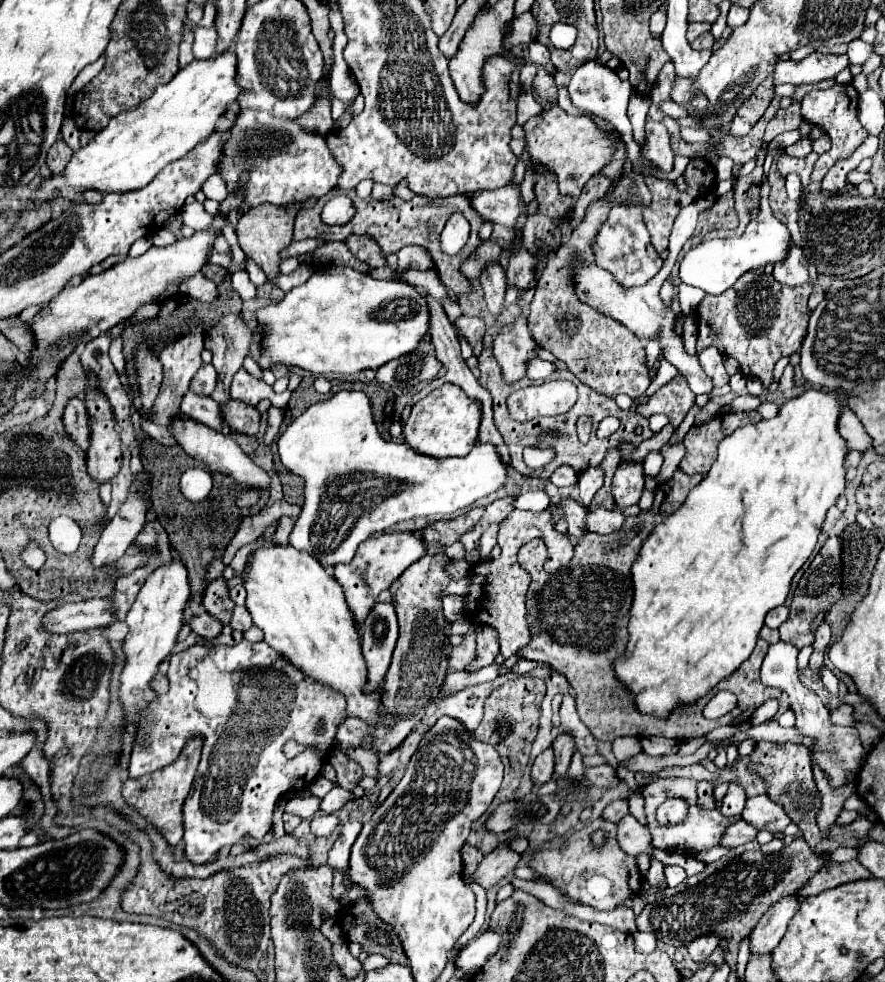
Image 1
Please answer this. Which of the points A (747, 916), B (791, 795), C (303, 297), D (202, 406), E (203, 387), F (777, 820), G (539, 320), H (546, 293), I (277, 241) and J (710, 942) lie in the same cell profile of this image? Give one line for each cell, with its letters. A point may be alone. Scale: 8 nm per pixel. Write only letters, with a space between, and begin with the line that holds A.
A
B
C
D
E
F
G H
I
J

